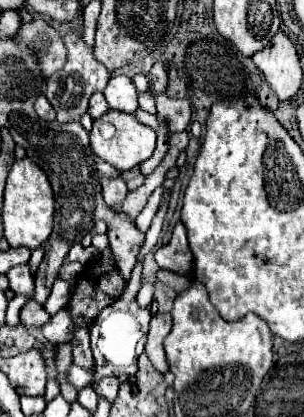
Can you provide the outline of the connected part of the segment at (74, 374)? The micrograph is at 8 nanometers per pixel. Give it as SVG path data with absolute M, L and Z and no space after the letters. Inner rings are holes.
M72 366L70 372L68 372L68 380L70 380L70 384L76 386L78 390L80 390L84 384L88 384L90 378L92 378L92 374L90 374L88 370L84 370L84 368L78 368L78 366Z

